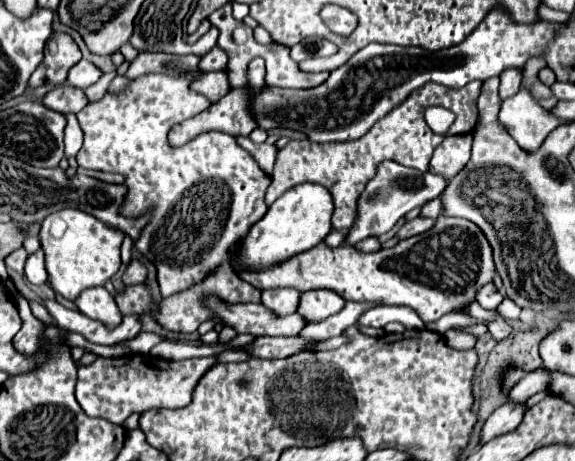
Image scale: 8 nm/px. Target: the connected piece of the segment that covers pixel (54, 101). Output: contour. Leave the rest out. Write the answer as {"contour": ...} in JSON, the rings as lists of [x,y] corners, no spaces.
{"contour":[[[62,84],[62,86],[56,86],[54,90],[50,90],[44,98],[42,98],[42,104],[48,106],[50,110],[56,110],[60,114],[78,114],[86,104],[86,94],[84,90],[80,88],[72,88],[68,84]]]}

